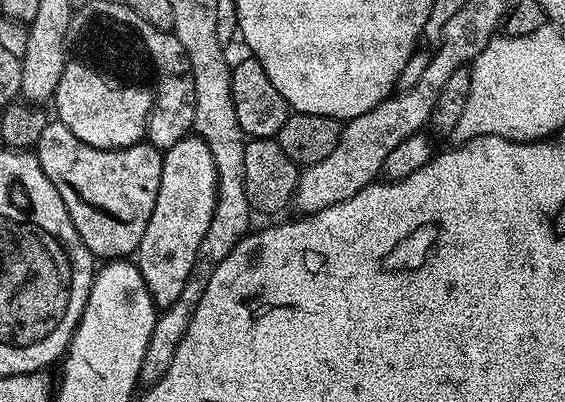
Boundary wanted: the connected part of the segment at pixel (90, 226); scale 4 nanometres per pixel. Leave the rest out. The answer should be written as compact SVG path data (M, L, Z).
M51 122L43 134L39 134L35 151L43 166L43 174L47 174L51 186L59 190L59 198L63 198L63 206L67 206L67 214L89 253L105 262L132 257L139 242L143 242L143 230L147 230L147 222L151 222L151 210L155 210L159 178L163 174L162 149L148 142L126 148L87 146L87 142L75 138L67 126Z

